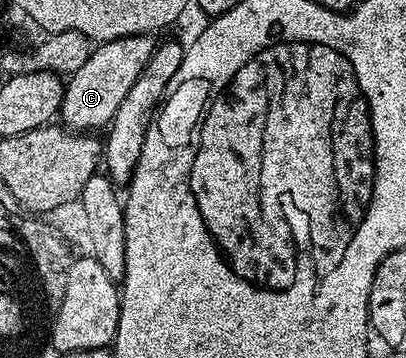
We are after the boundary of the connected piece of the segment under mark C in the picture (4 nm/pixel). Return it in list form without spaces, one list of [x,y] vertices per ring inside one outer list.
[[[148,34],[105,40],[99,46],[93,47],[82,68],[67,77],[59,119],[69,129],[81,134],[96,130],[92,128],[107,129],[114,114],[118,114],[118,106],[122,106],[126,94],[130,94],[130,86],[138,82],[146,62],[150,62],[153,47],[153,37]]]

